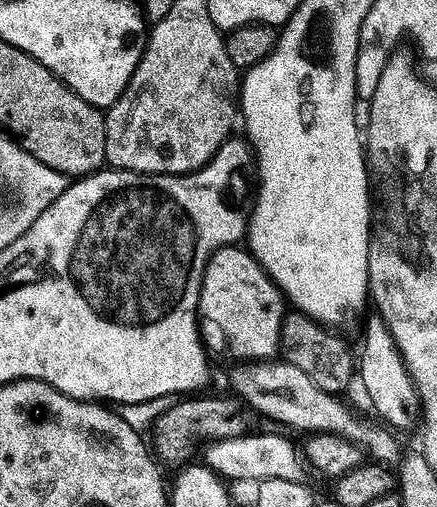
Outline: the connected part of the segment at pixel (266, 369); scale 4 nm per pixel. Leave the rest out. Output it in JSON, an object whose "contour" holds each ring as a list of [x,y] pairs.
{"contour":[[[241,362],[237,369],[229,376],[229,384],[234,388],[236,395],[250,409],[277,424],[286,424],[297,432],[304,434],[324,434],[326,436],[342,436],[352,444],[358,444],[366,457],[372,458],[376,463],[386,466],[400,465],[403,459],[401,444],[396,440],[394,433],[388,427],[376,428],[365,420],[360,420],[347,405],[344,399],[332,396],[330,392],[319,390],[299,366],[288,362]]]}

